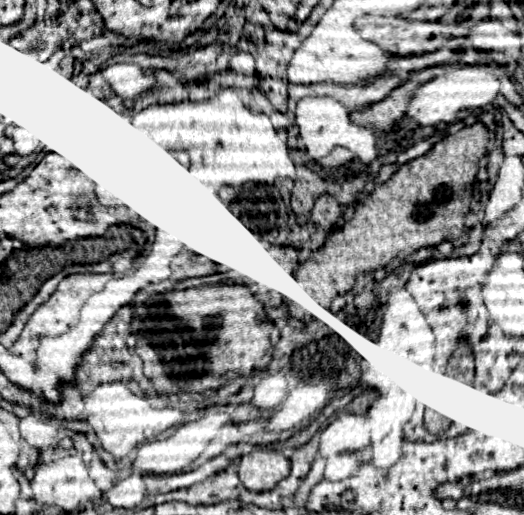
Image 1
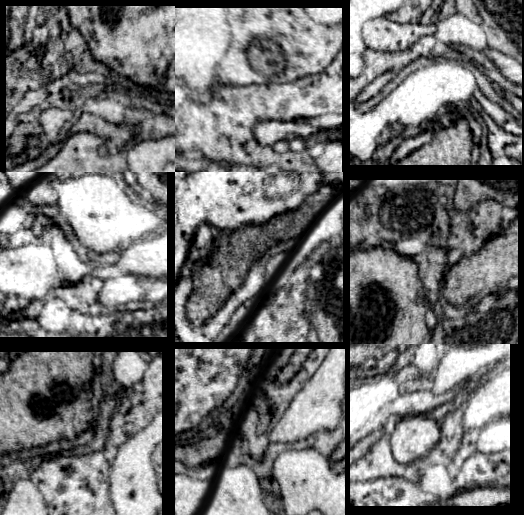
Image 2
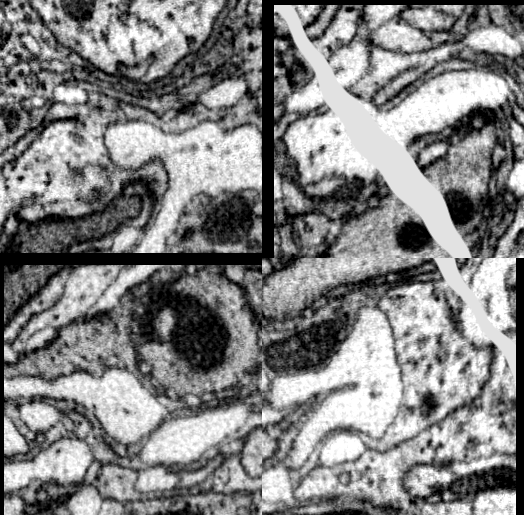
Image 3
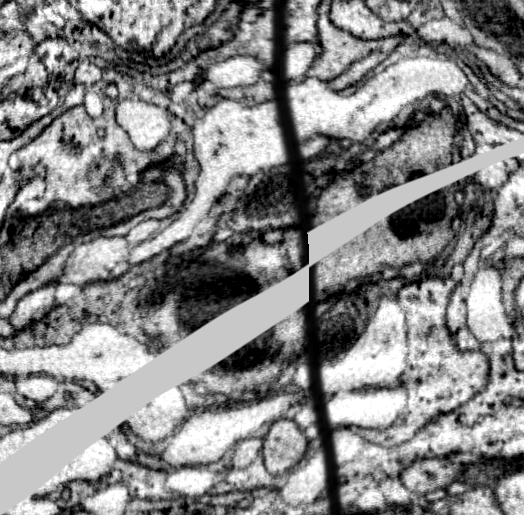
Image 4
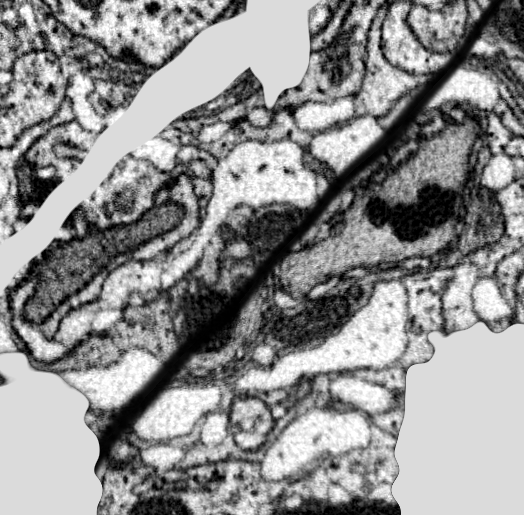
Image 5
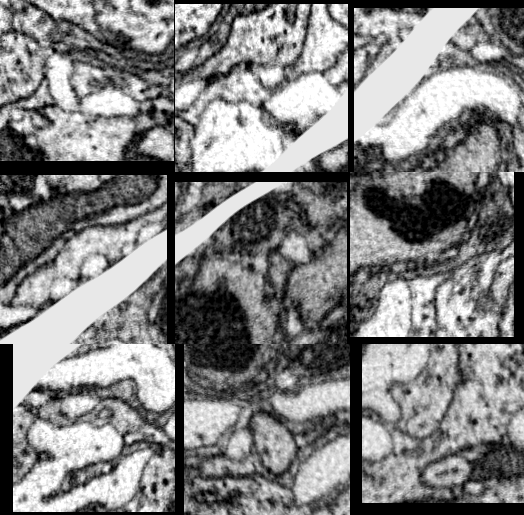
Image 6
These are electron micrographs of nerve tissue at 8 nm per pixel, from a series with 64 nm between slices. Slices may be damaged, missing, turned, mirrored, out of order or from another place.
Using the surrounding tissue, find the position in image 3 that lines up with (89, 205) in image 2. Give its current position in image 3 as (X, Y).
(112, 407)

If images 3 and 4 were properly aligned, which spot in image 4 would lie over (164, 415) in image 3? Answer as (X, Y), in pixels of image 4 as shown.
(189, 416)

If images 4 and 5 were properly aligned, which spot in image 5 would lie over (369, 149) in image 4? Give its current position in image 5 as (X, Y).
(386, 171)

